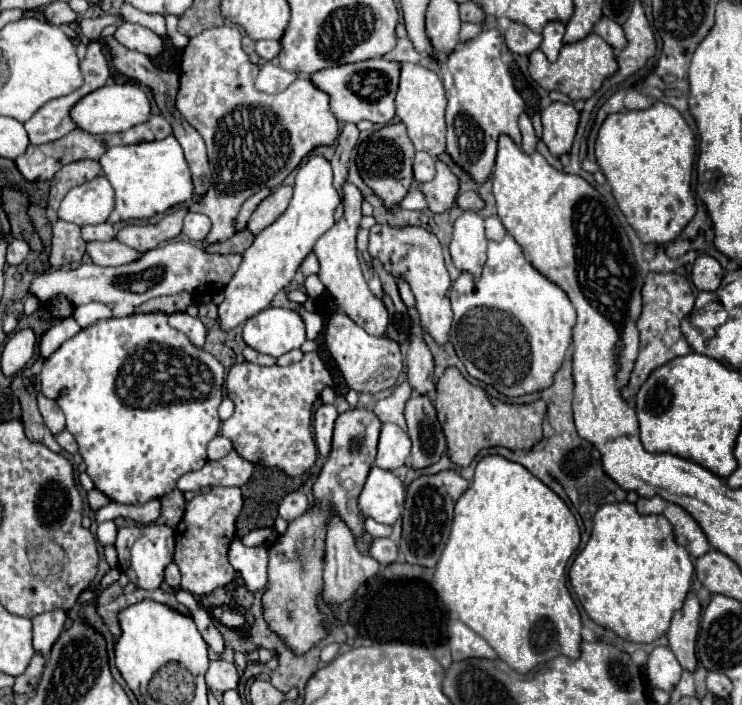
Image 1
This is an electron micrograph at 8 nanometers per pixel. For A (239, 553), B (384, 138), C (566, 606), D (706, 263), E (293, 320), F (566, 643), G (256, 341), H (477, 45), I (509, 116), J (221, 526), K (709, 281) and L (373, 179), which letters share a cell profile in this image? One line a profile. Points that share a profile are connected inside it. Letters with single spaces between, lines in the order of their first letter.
A
B L
C F
D K
E G
H I
J

